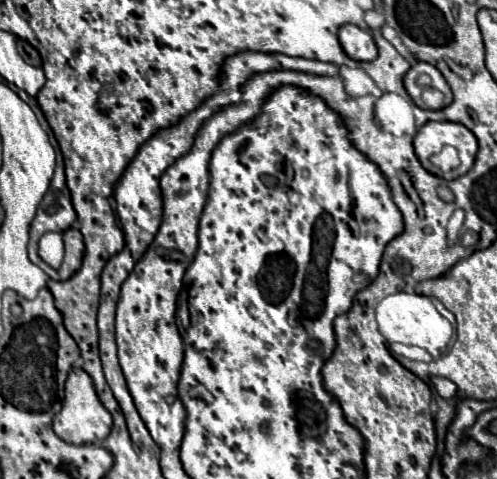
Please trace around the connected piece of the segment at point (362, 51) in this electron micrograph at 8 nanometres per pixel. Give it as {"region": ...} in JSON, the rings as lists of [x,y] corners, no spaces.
{"region":[[[342,25],[340,27],[340,45],[346,51],[346,55],[354,61],[374,61],[378,57],[376,43],[372,35],[356,25]]]}

